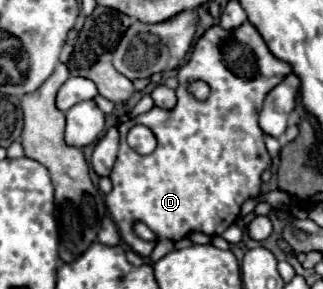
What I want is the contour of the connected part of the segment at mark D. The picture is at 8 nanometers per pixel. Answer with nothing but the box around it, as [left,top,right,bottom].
[105,24,291,258]

